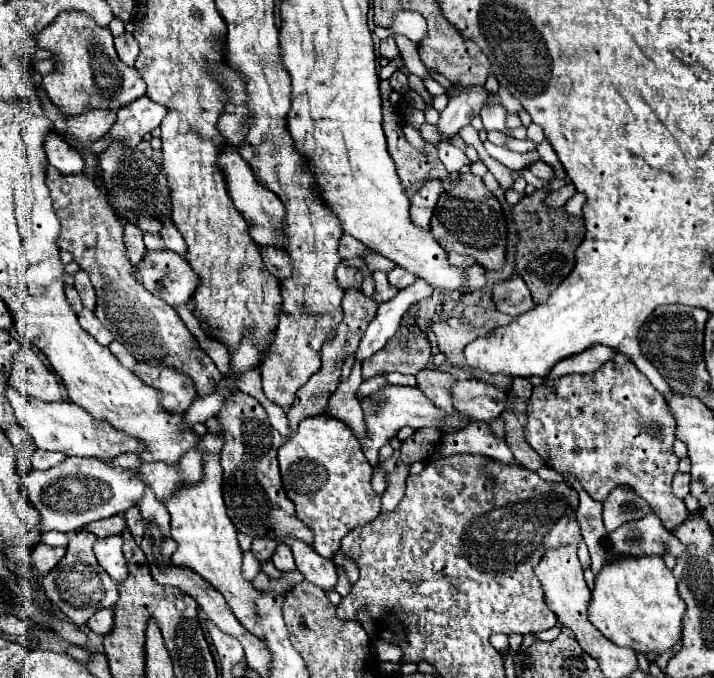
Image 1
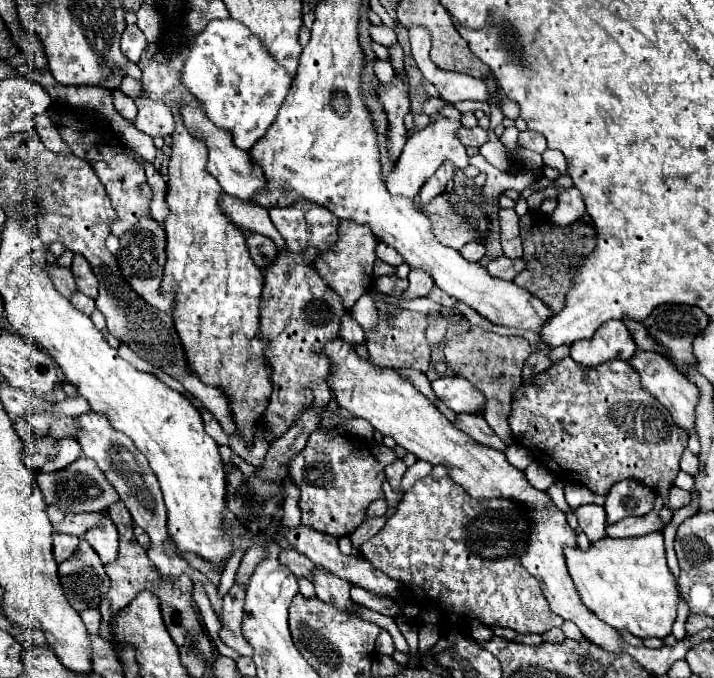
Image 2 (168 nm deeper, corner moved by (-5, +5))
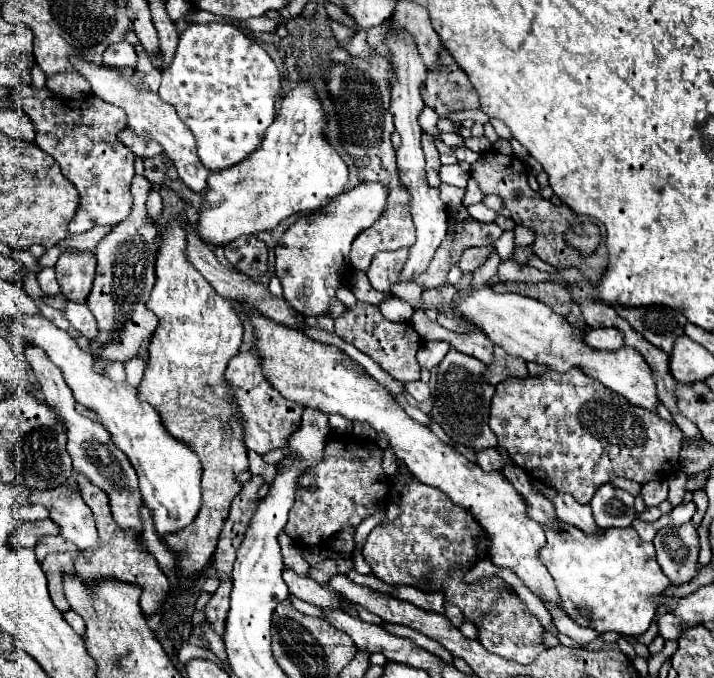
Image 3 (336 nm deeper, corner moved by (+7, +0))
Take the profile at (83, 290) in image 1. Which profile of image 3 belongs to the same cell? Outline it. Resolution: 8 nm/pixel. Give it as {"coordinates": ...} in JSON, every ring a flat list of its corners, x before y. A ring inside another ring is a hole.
{"coordinates":[[62,252,56,262,56,278,62,294,72,302,86,302,96,270,96,256,92,252]]}

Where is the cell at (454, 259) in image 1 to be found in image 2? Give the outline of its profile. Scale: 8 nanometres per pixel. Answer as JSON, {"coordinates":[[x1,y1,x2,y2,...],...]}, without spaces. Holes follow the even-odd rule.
{"coordinates":[[472,241,460,249,460,255,464,255,468,261,474,261,474,263,478,263,484,257,484,253,486,253,484,245,476,243,476,241]]}

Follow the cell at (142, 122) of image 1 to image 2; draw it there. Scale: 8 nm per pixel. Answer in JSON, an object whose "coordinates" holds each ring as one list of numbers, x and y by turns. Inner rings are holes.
{"coordinates":[[146,95,136,99,138,115,134,119,134,127,150,137,168,137,174,133,174,115,170,109,160,103,152,101]]}

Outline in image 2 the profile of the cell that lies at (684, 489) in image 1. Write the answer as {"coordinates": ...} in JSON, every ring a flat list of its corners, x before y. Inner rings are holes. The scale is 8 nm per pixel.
{"coordinates":[[672,487,670,493,668,493,668,503,666,507,668,509,680,509,680,507,686,507,690,503,690,493,684,491,684,489,678,489,678,487]]}

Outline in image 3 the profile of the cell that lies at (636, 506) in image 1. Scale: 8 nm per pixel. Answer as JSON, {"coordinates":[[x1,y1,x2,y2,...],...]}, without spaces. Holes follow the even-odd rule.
{"coordinates":[[604,484,596,490,590,506,600,528,624,528,636,518,634,496,610,484]]}

